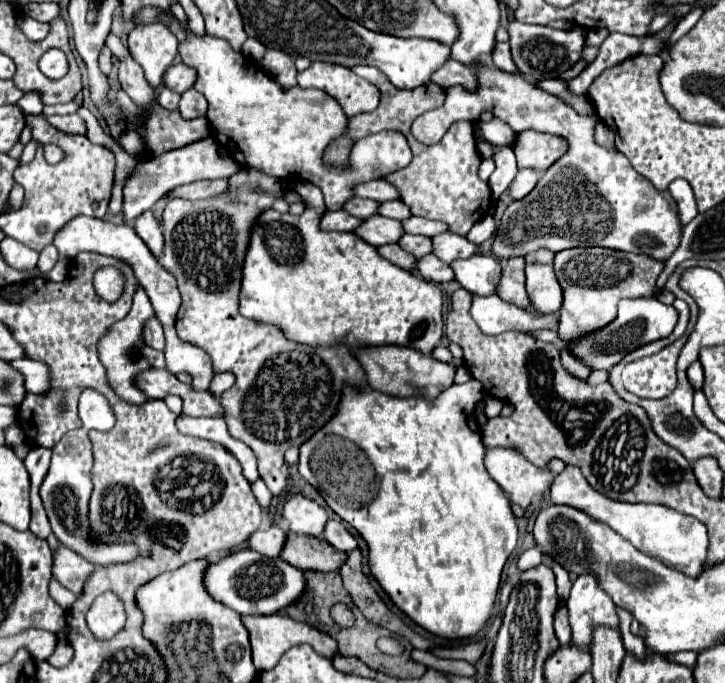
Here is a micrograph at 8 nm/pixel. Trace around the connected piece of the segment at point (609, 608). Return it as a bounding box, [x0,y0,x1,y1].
[568,573,618,647]

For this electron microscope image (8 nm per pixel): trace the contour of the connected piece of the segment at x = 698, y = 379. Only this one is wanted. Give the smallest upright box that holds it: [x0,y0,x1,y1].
[688,361,704,391]

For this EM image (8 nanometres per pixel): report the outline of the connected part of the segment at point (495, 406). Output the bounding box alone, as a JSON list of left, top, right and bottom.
[484,396,502,419]

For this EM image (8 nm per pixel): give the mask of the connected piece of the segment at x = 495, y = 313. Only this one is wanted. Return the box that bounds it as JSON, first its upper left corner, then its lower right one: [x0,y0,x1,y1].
[472,295,558,335]

